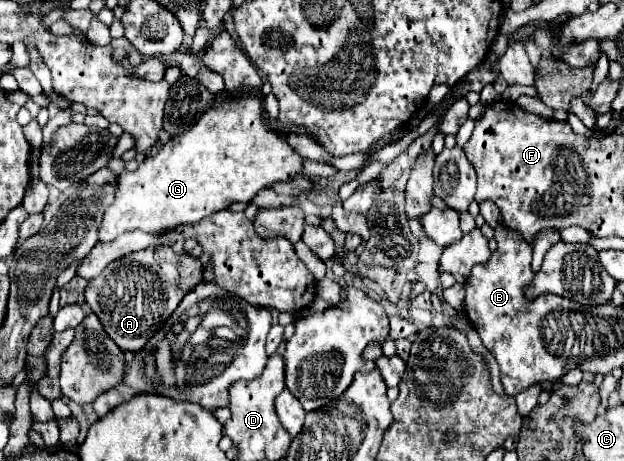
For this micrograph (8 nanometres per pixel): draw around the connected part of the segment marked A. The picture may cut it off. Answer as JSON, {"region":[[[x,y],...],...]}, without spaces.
{"region":[[[170,245],[156,249],[134,251],[118,261],[112,261],[96,279],[86,285],[86,303],[104,325],[108,337],[120,345],[122,351],[140,351],[146,341],[160,329],[174,313],[178,303],[202,279],[204,265],[198,257],[188,253],[174,253]]]}

